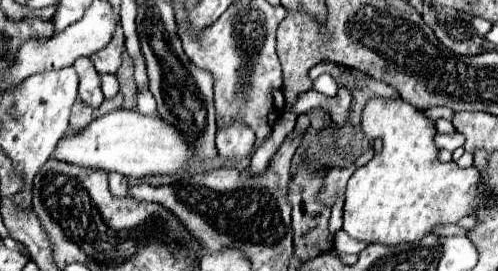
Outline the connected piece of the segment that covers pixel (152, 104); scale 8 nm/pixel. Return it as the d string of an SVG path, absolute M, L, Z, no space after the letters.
M143 90L137 94L137 108L139 108L139 112L143 112L145 115L155 114L157 110L156 101L149 90Z

